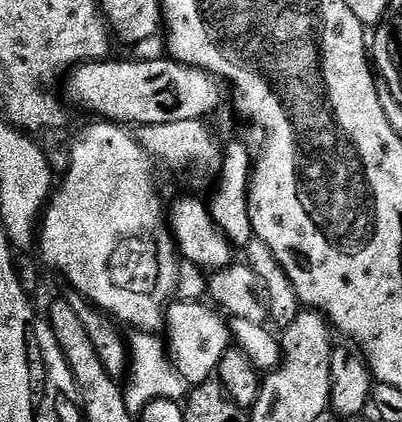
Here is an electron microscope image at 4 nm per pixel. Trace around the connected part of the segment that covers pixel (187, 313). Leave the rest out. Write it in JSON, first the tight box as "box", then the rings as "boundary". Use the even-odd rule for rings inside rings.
{"box":[166,301,232,385],"boundary":[[[173,301],[166,307],[168,354],[171,355],[172,364],[176,366],[178,373],[189,385],[207,384],[207,379],[216,375],[216,366],[222,361],[222,353],[226,353],[232,343],[229,320],[215,306],[205,303]]]}

